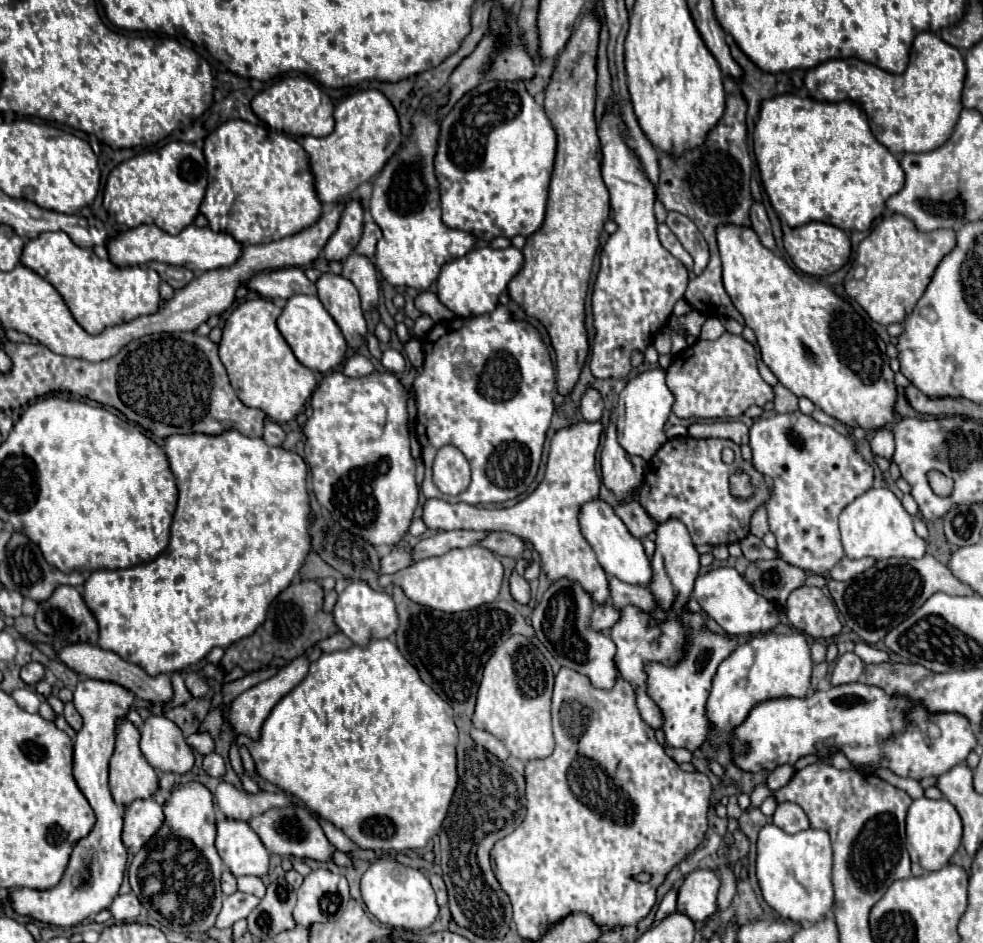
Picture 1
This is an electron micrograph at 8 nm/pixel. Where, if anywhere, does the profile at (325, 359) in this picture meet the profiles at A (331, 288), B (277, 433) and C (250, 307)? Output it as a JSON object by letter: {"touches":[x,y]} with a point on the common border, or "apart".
{"A":{"touches":[334,321]},"B":"apart","C":{"touches":[289,345]}}

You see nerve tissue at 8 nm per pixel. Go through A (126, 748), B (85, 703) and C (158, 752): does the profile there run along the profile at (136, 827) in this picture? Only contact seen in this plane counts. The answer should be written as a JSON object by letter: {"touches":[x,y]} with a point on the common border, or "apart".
{"A":{"touches":[138,799]},"B":{"touches":[122,831]},"C":"apart"}

